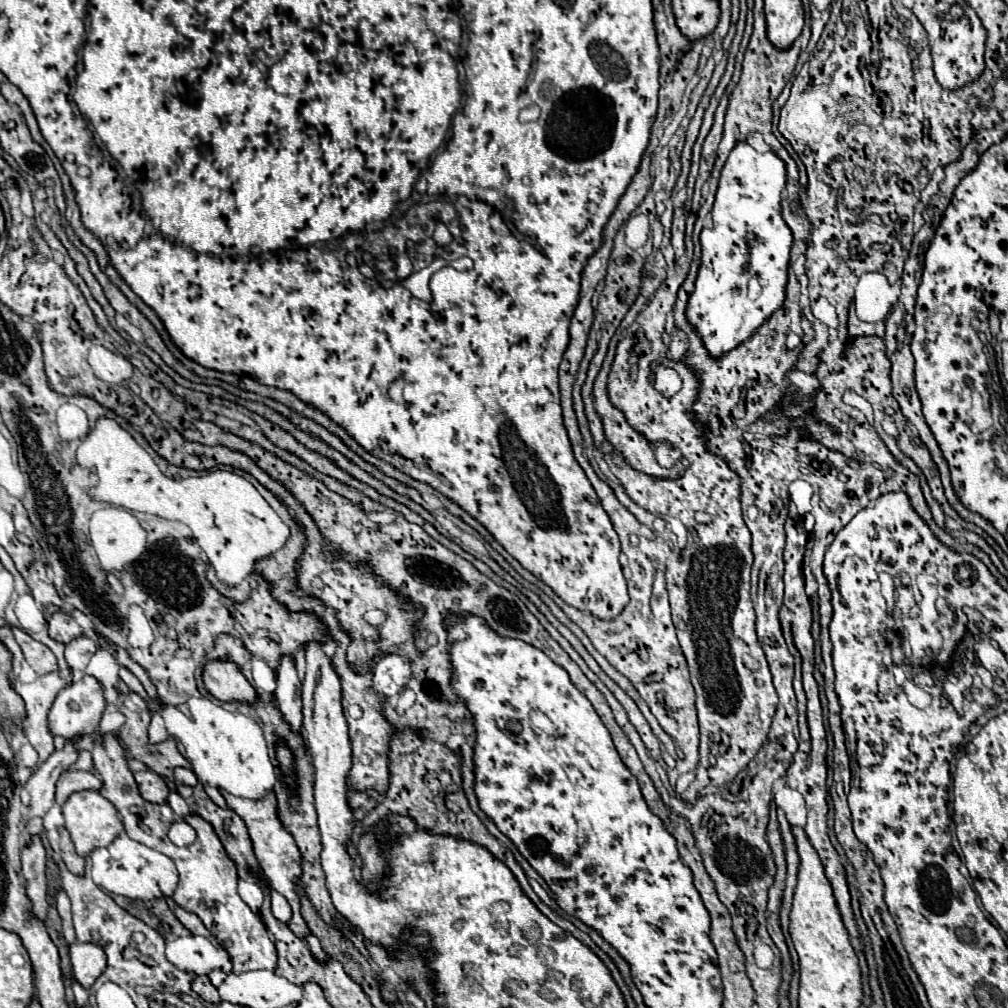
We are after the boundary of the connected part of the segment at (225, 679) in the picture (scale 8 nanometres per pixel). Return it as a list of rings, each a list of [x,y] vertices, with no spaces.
[[[220,660],[210,662],[204,668],[204,684],[214,698],[224,702],[230,702],[230,700],[254,702],[256,700],[254,688],[232,662],[220,662]]]

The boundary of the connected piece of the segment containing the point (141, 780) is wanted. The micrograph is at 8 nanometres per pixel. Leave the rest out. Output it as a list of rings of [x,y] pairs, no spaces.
[[[150,770],[134,772],[141,796],[154,804],[164,804],[168,798],[168,784],[162,776]]]

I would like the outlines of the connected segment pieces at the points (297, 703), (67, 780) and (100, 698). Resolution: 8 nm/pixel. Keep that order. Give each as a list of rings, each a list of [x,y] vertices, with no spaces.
[[[282,660],[278,670],[278,688],[276,688],[276,704],[288,722],[292,732],[300,732],[302,728],[302,694],[300,694],[300,678],[296,674],[294,660]]]
[[[66,770],[60,774],[56,782],[56,804],[62,806],[72,792],[78,790],[98,790],[102,786],[102,780],[98,780],[92,772],[78,772],[78,770]]]
[[[84,674],[80,678],[80,682],[66,686],[54,700],[50,712],[48,712],[48,730],[50,734],[56,738],[64,738],[64,742],[76,742],[80,738],[102,738],[100,732],[100,720],[104,716],[104,708],[106,708],[106,700],[104,700],[104,692],[98,680],[94,680],[94,676]]]

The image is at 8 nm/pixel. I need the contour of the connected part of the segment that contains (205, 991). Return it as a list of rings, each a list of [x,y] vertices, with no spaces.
[[[196,976],[194,982],[192,982],[192,990],[196,994],[200,994],[204,1000],[208,1002],[220,1002],[220,996],[218,996],[218,990],[212,986],[212,982],[208,980],[208,976]]]

